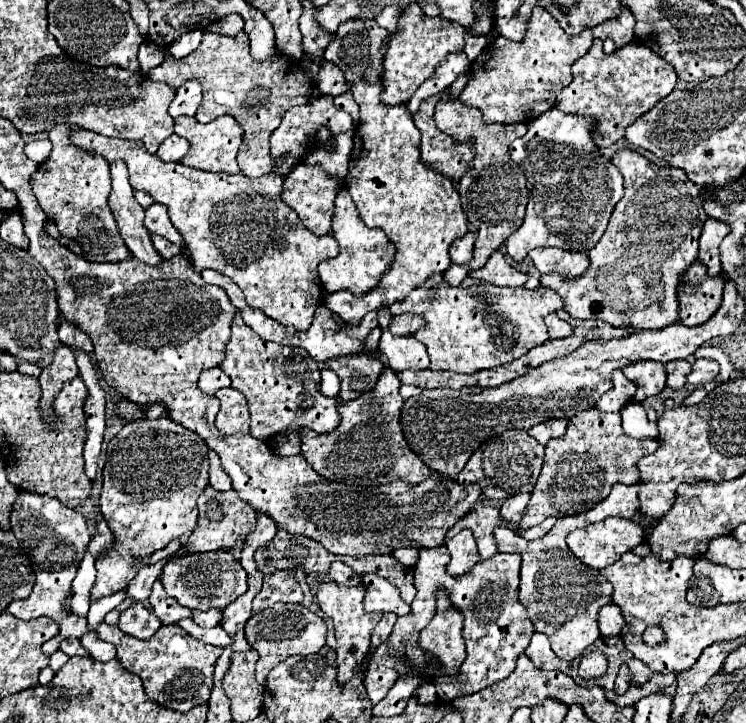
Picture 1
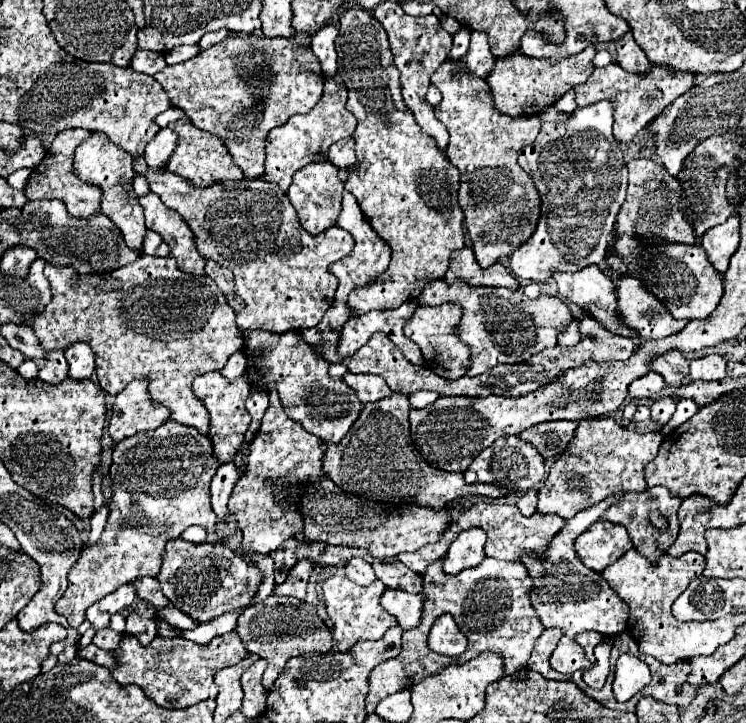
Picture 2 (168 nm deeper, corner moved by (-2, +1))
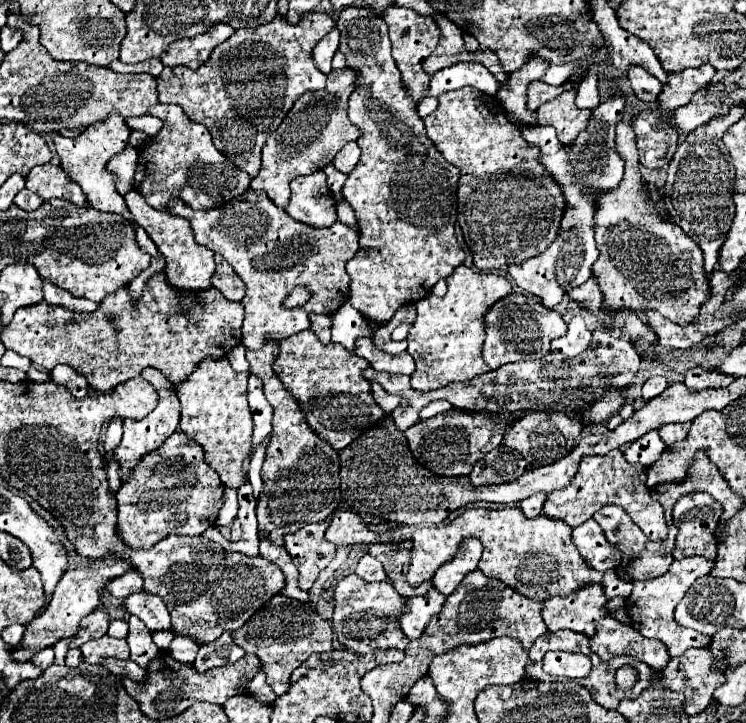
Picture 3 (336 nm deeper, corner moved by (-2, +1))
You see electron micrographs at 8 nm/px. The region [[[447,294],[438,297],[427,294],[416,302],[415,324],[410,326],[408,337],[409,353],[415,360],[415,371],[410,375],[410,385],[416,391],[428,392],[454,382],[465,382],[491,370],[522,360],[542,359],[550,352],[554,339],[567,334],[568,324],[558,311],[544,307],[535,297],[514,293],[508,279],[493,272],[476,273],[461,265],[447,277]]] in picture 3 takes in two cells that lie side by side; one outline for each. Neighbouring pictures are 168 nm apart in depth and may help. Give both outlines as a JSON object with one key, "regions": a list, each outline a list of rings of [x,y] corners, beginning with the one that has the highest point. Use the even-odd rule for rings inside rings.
{"regions":[[[[461,265],[447,277],[447,294],[438,297],[427,294],[416,302],[415,324],[410,326],[409,353],[415,360],[415,371],[410,375],[410,385],[416,391],[428,392],[454,382],[465,382],[491,371],[482,357],[486,339],[484,317],[492,304],[513,292],[508,279],[493,272],[476,273]]],[[[511,292],[486,311],[486,339],[482,347],[484,362],[490,369],[497,370],[522,360],[542,359],[550,352],[551,342],[567,334],[568,324],[561,317],[558,311],[544,307],[539,299]]]]}

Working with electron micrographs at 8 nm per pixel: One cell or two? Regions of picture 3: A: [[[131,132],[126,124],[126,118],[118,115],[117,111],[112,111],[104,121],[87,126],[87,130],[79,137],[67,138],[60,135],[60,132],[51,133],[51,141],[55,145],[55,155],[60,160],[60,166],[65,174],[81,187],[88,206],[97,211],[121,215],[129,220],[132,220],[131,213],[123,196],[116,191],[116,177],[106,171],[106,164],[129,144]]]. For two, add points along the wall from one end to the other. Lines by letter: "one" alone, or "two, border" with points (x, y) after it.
A: one

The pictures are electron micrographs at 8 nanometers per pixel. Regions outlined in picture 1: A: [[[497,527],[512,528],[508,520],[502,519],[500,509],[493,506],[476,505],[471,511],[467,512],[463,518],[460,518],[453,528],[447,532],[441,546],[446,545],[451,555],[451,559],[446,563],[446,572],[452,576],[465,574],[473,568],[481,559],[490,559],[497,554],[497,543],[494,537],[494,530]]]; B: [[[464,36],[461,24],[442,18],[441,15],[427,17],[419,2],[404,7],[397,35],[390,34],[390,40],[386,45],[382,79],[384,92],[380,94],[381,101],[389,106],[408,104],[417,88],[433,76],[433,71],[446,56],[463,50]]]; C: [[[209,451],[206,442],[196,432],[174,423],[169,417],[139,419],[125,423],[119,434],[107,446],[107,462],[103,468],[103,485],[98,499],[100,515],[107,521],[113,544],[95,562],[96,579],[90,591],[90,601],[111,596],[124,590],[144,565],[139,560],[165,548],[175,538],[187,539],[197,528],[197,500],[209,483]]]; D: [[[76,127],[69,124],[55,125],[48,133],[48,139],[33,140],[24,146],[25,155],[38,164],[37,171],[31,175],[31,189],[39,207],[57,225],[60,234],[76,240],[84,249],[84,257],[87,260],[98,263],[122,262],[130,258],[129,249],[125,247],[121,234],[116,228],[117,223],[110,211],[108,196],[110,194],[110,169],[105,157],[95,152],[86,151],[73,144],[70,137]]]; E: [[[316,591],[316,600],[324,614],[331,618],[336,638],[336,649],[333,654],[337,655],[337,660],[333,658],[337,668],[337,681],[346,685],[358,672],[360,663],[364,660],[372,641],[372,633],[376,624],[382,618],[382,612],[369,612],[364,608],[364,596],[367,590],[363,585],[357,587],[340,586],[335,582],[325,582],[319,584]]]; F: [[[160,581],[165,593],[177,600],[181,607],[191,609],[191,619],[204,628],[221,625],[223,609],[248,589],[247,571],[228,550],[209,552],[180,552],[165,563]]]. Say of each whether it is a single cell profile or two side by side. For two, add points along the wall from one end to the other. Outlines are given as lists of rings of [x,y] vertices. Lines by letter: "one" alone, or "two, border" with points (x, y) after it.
A: two, border (446, 544), (457, 532), (464, 528), (470, 529), (478, 554), (482, 558)
B: one
C: one
D: two, border (48, 138), (51, 144), (50, 152), (38, 165)
E: one
F: two, border (221, 610), (211, 607), (208, 610), (194, 608), (191, 611)

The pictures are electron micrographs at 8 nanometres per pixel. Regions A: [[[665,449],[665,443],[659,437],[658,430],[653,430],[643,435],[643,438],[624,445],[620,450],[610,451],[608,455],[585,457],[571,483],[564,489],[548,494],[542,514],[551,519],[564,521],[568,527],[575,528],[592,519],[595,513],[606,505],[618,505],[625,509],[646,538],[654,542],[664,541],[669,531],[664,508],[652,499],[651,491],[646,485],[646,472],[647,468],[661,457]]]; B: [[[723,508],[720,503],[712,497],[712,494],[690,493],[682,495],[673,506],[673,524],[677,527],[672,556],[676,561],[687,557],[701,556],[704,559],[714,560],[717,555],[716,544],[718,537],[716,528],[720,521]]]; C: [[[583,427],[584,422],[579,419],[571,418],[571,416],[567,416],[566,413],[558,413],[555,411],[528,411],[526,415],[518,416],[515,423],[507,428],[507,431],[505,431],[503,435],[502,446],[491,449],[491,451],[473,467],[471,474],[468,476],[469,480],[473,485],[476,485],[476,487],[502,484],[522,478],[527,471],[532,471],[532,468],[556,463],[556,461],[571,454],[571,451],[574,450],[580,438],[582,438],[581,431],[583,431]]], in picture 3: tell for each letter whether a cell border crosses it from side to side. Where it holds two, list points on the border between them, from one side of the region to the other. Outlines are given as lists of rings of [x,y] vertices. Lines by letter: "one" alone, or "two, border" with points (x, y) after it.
A: two, border (621, 449), (622, 454), (629, 462), (642, 464), (646, 468)
B: one
C: two, border (502, 445), (504, 444), (516, 450), (531, 468)

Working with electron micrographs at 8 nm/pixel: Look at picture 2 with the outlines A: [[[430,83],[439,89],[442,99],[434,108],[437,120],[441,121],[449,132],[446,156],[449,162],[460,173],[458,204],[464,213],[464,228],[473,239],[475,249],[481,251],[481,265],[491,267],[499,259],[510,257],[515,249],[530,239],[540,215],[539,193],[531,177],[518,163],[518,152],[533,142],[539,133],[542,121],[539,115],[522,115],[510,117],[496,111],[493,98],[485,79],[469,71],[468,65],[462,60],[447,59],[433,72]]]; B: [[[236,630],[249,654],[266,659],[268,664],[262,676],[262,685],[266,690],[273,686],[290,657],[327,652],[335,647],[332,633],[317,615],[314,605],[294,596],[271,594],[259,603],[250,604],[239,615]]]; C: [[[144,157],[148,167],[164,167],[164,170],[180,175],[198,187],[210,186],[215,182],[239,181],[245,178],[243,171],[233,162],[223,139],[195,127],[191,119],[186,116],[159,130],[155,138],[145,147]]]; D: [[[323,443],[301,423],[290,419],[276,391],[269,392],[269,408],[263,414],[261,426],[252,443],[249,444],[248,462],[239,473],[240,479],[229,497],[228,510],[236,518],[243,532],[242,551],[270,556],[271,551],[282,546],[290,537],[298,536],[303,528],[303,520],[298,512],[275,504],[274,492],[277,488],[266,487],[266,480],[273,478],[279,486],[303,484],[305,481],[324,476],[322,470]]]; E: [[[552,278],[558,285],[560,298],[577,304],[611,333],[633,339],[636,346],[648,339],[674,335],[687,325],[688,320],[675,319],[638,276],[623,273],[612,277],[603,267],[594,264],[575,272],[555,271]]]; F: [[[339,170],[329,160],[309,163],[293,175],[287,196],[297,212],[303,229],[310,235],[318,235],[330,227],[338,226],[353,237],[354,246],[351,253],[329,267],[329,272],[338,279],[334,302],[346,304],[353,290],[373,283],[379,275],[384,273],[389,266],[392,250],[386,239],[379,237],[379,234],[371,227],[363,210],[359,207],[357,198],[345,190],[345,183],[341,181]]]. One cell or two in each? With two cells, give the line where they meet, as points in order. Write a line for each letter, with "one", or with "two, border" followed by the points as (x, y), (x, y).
A: one
B: one
C: two, border (167, 126), (176, 134), (178, 140), (176, 147), (164, 166)
D: one
E: two, border (613, 277), (615, 311), (618, 319), (630, 328), (640, 341)
F: two, border (344, 189), (341, 195), (341, 208), (336, 218), (336, 225)

